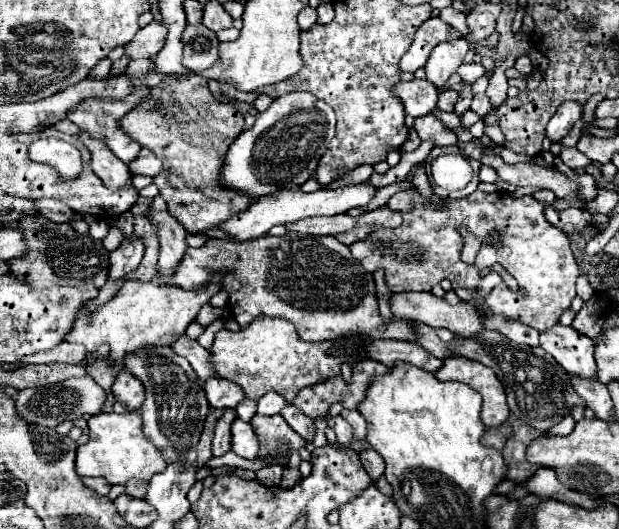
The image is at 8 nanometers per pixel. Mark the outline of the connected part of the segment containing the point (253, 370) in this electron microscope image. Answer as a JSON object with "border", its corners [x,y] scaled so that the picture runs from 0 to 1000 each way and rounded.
{"border":[[[414,603],[407,614],[388,626],[355,622],[346,633],[342,648],[342,701],[368,720],[384,724],[397,750],[420,754],[433,739],[446,739],[462,758],[475,754],[475,743],[485,735],[527,720],[540,709],[549,709],[549,690],[569,671],[585,664],[588,637],[553,637],[540,645],[498,648],[475,633],[475,618],[462,603]]]}

